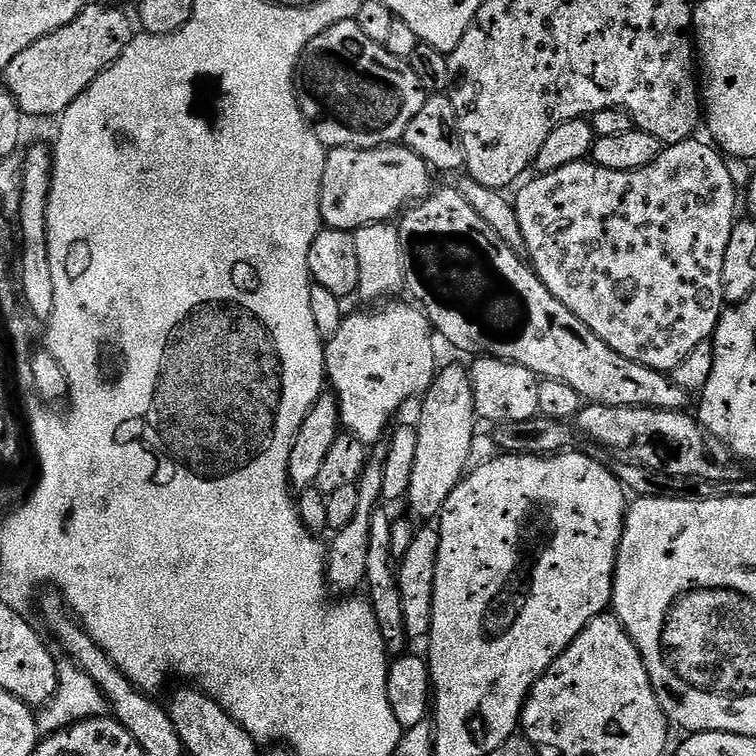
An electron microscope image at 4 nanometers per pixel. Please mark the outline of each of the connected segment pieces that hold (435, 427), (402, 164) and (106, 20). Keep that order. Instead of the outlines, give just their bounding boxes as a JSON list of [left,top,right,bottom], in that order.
[[406,364,478,522],[320,142,433,233],[2,2,134,117]]

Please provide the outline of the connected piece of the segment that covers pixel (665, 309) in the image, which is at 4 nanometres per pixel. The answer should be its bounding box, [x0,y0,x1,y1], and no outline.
[514,138,738,374]

